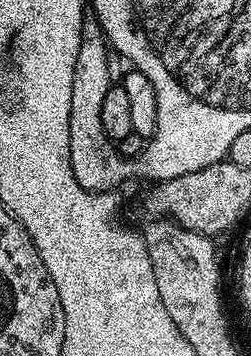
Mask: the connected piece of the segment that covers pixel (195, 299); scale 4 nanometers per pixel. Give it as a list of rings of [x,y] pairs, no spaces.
[[[153,219],[149,221],[150,225],[143,229],[145,246],[147,247],[147,255],[151,255],[151,271],[155,271],[155,283],[159,286],[159,296],[163,298],[163,307],[167,307],[167,315],[173,313],[172,317],[177,317],[178,325],[221,325],[221,319],[227,315],[226,310],[221,307],[221,265],[217,262],[218,246],[214,244],[208,236],[189,230],[178,221],[170,219]]]

